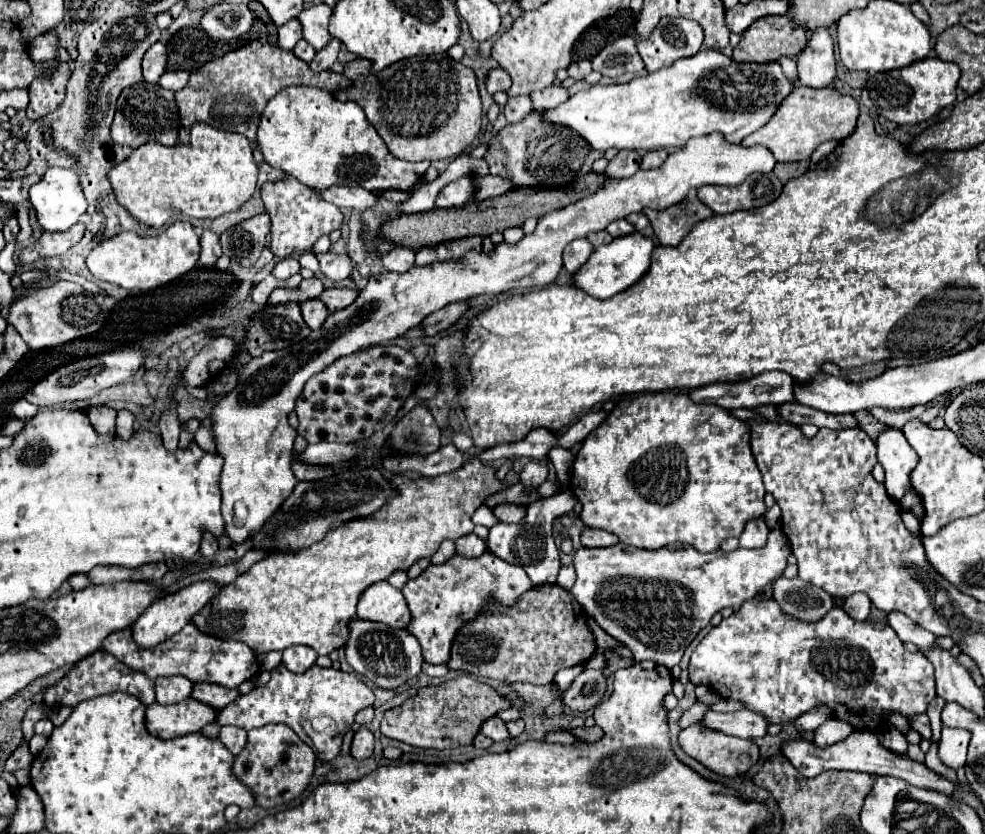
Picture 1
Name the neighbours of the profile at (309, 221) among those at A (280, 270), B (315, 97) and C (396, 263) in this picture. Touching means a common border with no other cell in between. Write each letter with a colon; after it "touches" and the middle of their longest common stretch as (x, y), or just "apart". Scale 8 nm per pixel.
A: touches (283, 258)
B: touches (301, 182)
C: apart

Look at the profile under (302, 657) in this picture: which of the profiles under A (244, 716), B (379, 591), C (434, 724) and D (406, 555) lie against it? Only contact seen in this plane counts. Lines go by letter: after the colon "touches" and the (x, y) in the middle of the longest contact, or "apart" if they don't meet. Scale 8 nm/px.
A: touches (296, 672)
B: apart
C: apart
D: touches (303, 644)

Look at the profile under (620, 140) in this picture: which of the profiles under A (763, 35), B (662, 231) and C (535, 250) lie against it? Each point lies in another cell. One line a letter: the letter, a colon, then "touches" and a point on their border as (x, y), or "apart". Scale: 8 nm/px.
A: touches (751, 61)
B: apart
C: touches (708, 134)

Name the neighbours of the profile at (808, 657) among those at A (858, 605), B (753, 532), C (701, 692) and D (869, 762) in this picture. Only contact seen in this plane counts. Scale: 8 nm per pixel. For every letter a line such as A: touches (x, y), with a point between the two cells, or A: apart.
A: touches (851, 617)
B: apart
C: touches (711, 688)
D: touches (864, 729)

